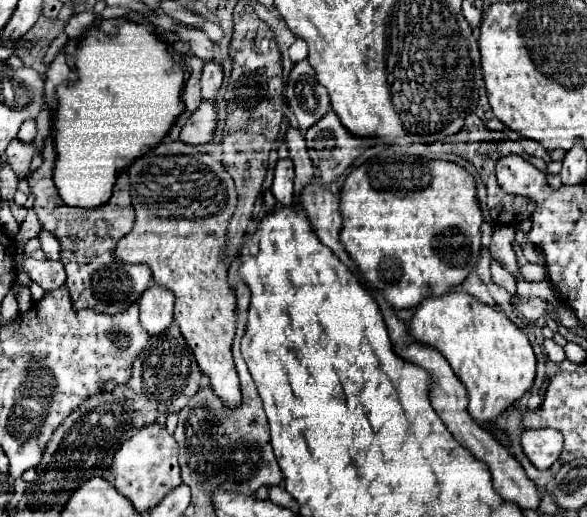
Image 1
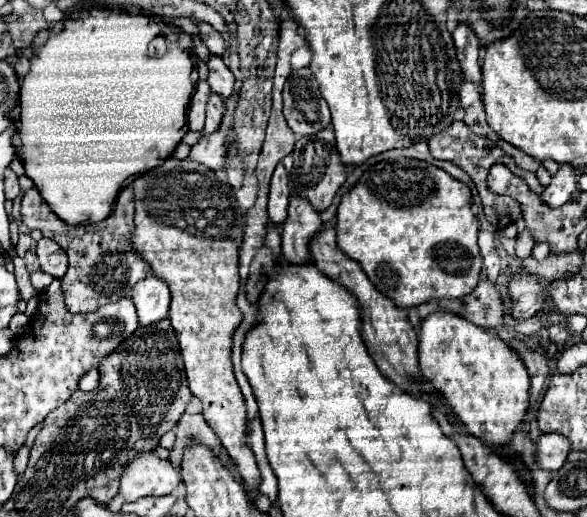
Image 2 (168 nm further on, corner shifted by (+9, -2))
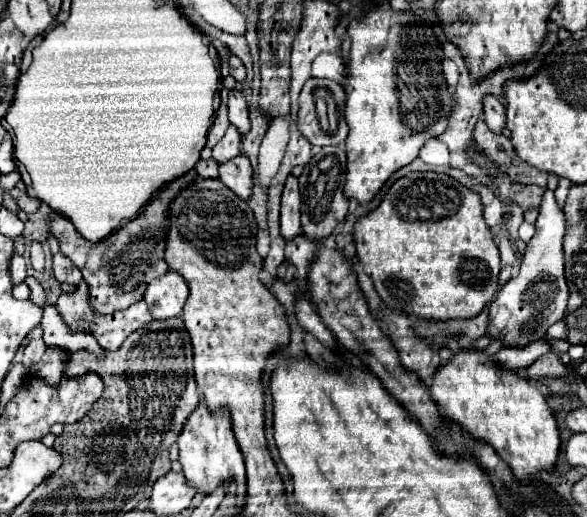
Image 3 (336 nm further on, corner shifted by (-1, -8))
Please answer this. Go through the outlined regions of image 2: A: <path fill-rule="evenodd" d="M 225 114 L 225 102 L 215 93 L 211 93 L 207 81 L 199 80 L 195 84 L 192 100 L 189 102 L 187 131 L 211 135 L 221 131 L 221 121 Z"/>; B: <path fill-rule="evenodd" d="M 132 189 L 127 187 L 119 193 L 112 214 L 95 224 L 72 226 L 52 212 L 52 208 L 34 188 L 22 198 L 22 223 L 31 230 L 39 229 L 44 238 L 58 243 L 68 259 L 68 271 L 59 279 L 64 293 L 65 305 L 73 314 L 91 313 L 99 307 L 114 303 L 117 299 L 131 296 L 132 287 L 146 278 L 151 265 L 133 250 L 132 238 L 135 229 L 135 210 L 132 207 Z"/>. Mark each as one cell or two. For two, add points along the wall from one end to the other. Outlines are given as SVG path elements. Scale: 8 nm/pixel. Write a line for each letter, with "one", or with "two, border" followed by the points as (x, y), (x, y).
A: two, border (211, 93), (208, 96), (201, 131)
B: one

